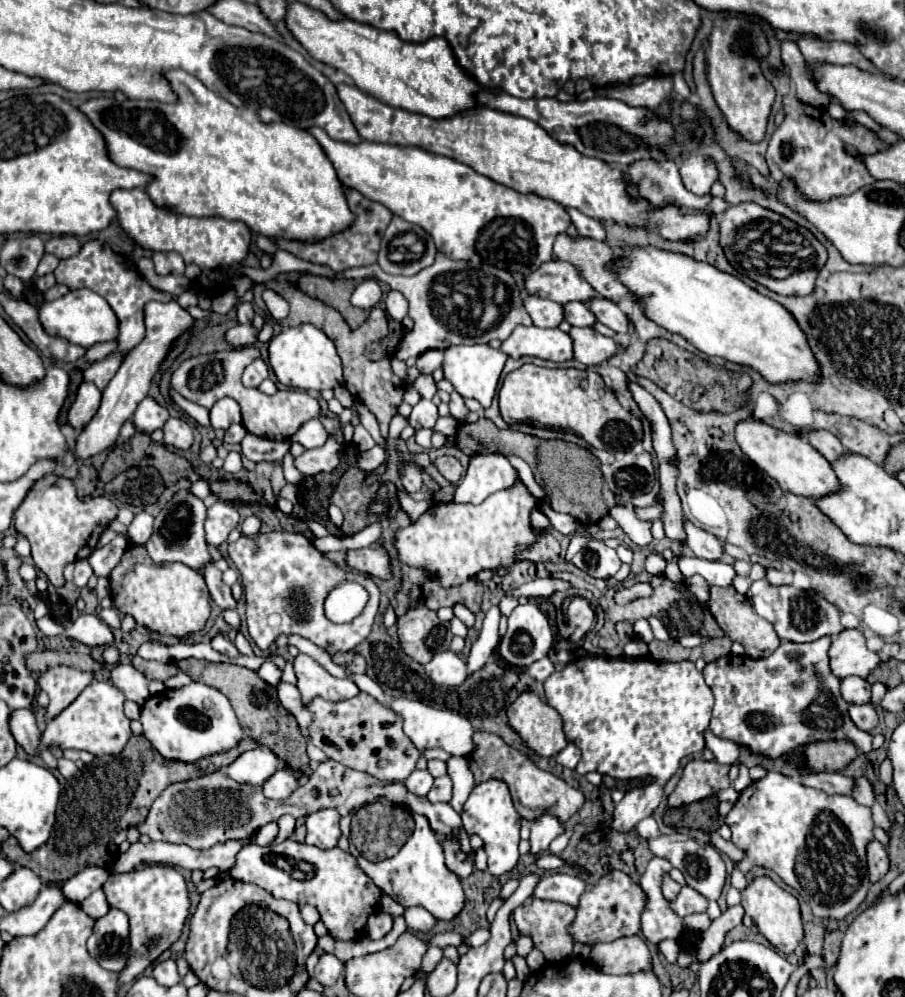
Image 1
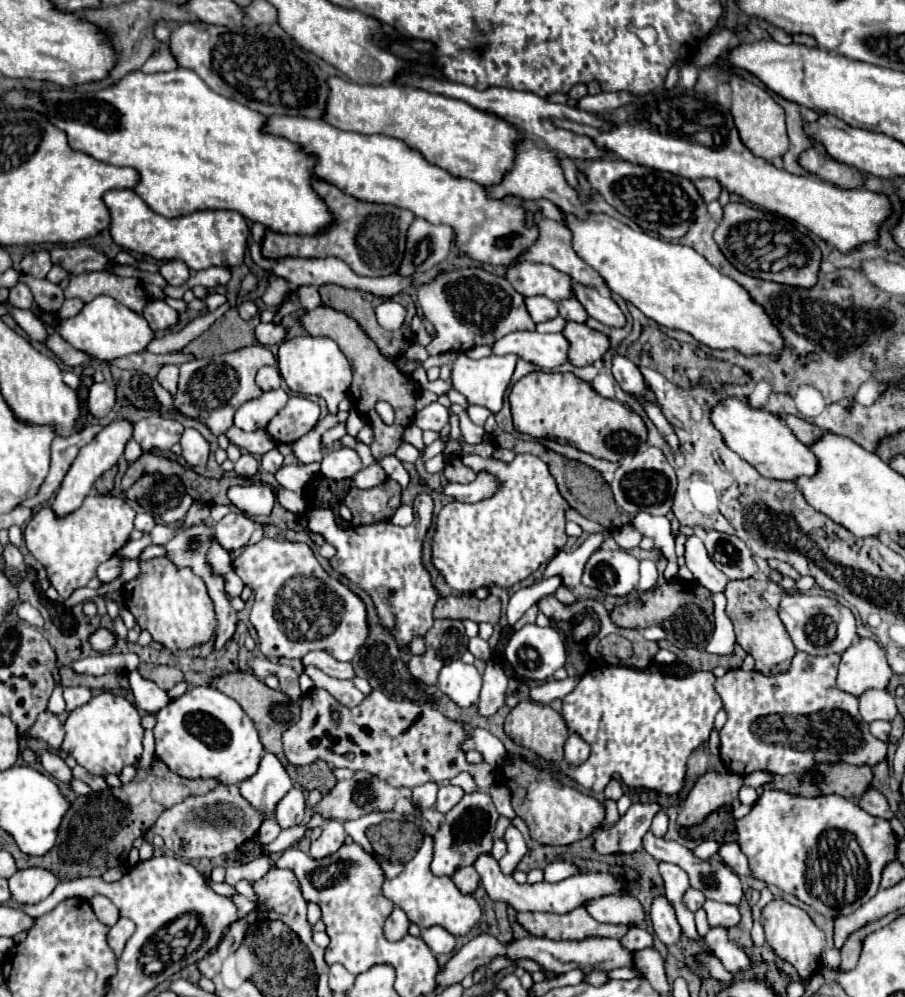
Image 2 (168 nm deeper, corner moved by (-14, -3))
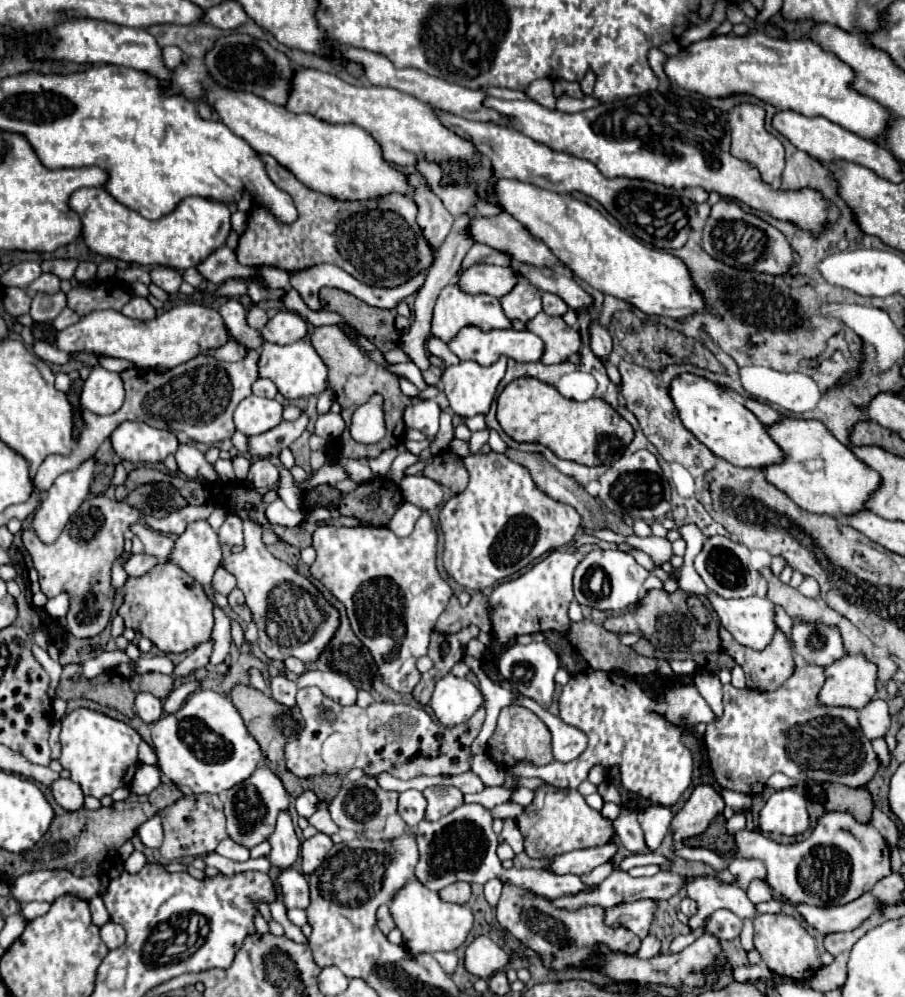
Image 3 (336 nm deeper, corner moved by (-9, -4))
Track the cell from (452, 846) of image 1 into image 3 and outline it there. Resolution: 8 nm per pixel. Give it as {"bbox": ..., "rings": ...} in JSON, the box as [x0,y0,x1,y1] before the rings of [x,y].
{"bbox":[441,882,471,904],"rings":[[[453,882],[449,886],[445,886],[441,892],[441,898],[447,902],[455,902],[455,904],[465,904],[471,898],[471,886],[467,882]]]}

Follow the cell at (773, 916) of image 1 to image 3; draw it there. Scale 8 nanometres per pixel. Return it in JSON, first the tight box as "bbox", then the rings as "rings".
{"bbox":[755,914,821,980],"rings":[[[757,914],[755,916],[755,948],[761,952],[763,960],[773,972],[785,974],[789,978],[807,980],[821,968],[821,958],[815,946],[815,938],[801,926],[795,916],[789,914]]]}

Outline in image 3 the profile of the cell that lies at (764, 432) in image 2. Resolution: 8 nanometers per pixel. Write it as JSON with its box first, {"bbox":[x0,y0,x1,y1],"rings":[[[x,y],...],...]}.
{"bbox":[669,374,785,468],"rings":[[[683,374],[673,380],[669,394],[685,428],[689,428],[695,438],[705,444],[715,456],[725,458],[739,468],[765,468],[781,464],[785,460],[783,450],[777,446],[777,442],[773,442],[767,426],[721,386],[695,374]]]}

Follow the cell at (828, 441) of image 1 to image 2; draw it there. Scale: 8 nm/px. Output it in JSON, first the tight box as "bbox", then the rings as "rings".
{"bbox":[780,415,824,445],"rings":[[[780,415],[780,419],[788,425],[788,429],[790,429],[804,445],[812,445],[812,443],[814,443],[818,437],[822,437],[822,433],[824,433],[820,427],[804,421],[804,419],[796,417],[796,415]]]}

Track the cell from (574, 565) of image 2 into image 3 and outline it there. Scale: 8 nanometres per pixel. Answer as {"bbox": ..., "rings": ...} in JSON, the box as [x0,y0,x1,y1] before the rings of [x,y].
{"bbox":[489,550,579,644],"rings":[[[553,550],[545,560],[535,564],[519,578],[499,584],[489,594],[491,622],[497,640],[505,644],[519,634],[533,634],[533,632],[547,632],[547,630],[557,630],[565,634],[571,624],[567,616],[567,608],[573,600],[573,570],[577,568],[577,564],[579,560],[575,558],[573,552]]]}

